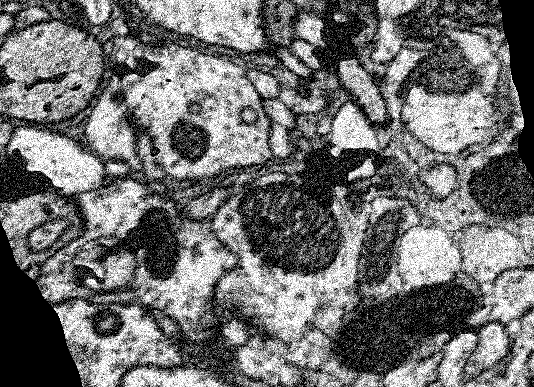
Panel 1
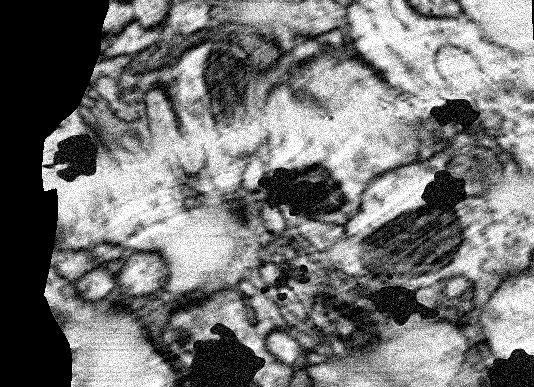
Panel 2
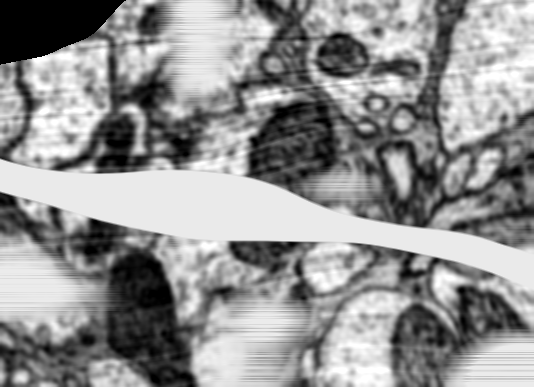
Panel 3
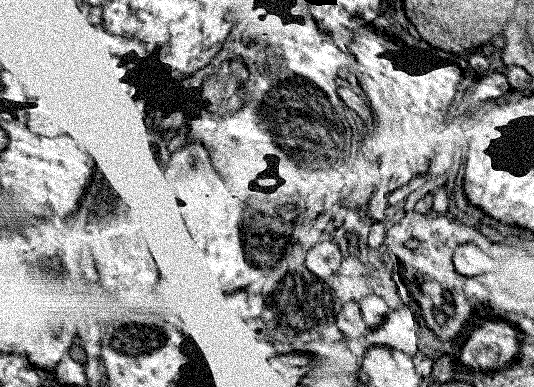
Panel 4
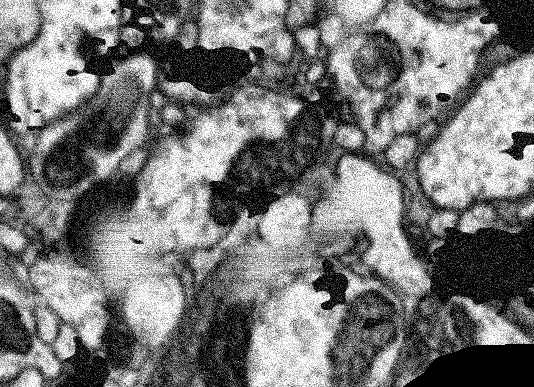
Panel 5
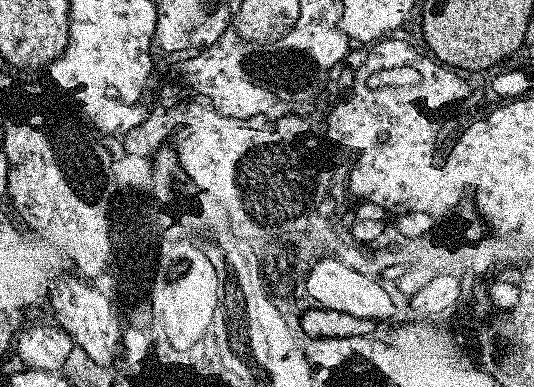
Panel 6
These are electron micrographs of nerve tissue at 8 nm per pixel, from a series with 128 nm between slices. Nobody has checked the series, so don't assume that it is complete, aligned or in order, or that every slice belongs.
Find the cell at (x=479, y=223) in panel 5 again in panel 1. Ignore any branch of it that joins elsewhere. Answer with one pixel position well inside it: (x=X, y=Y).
(x=311, y=27)

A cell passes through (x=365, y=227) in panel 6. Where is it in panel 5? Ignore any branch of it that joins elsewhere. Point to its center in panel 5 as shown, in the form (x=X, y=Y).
(x=399, y=153)

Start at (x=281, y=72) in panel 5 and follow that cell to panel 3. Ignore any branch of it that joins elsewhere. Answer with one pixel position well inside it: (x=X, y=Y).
(x=272, y=64)

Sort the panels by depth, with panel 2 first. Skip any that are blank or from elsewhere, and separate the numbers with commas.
2, 4, 6, 1, 3, 5

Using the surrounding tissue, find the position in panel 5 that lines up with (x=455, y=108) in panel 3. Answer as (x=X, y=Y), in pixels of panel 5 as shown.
(x=448, y=168)

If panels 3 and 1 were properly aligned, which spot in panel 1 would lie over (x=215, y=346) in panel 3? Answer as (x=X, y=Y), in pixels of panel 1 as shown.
(x=409, y=267)

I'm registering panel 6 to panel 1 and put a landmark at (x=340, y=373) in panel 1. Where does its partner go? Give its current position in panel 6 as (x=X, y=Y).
(x=112, y=160)

